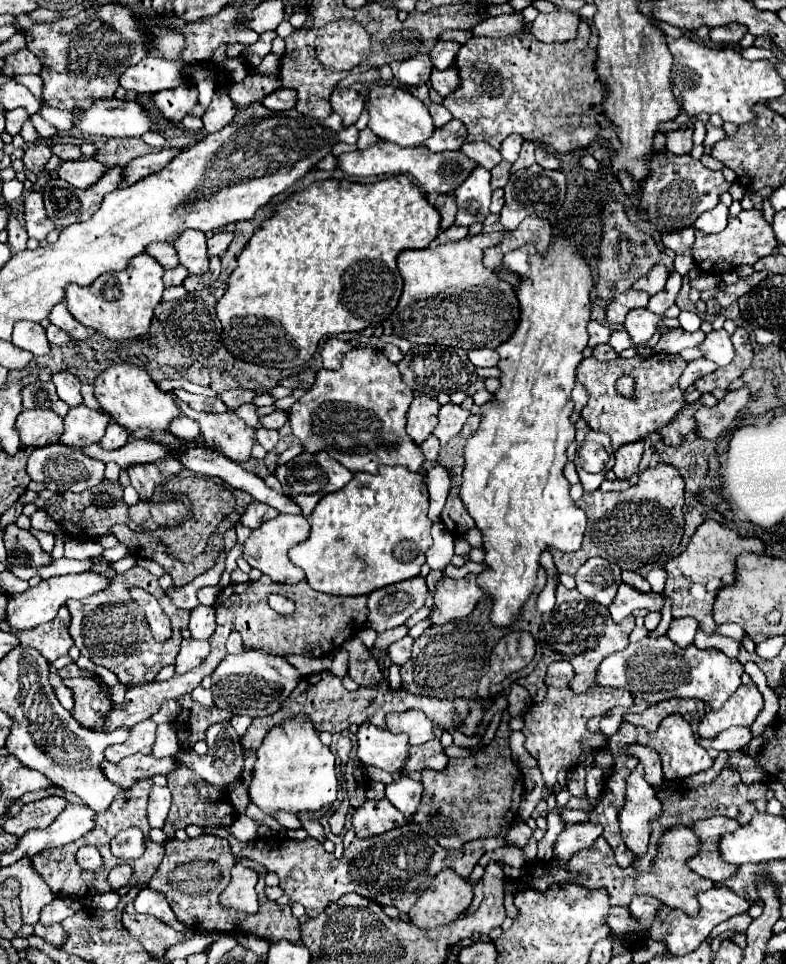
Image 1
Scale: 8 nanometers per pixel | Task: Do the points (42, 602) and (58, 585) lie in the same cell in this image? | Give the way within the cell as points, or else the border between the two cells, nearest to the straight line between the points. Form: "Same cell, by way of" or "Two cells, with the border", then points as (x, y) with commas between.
Same cell, by way of (52, 595)

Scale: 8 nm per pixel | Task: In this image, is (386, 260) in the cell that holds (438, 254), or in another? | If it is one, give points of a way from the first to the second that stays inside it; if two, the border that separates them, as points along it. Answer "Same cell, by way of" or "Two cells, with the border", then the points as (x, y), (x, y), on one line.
Two cells, with the border (391, 319), (392, 312), (396, 309), (403, 290), (403, 280), (397, 267), (397, 257), (404, 250), (422, 249), (436, 242)

